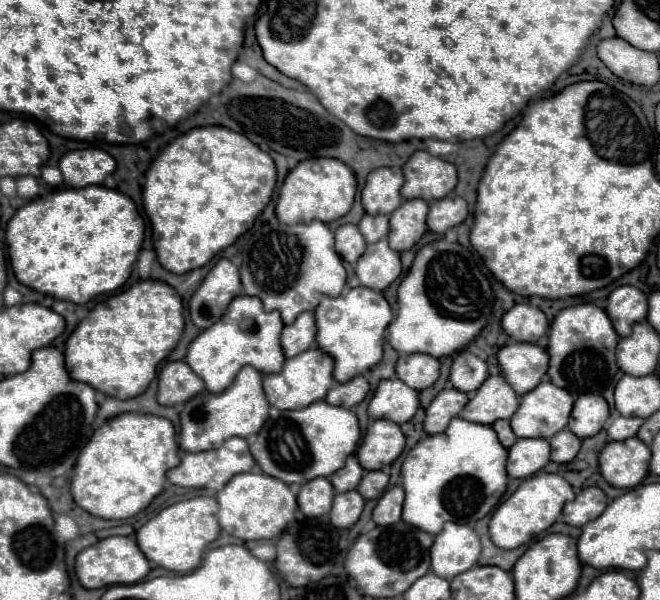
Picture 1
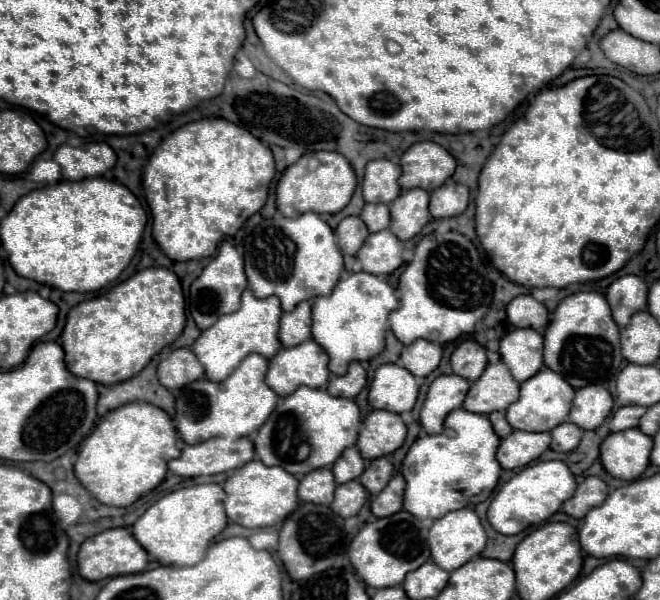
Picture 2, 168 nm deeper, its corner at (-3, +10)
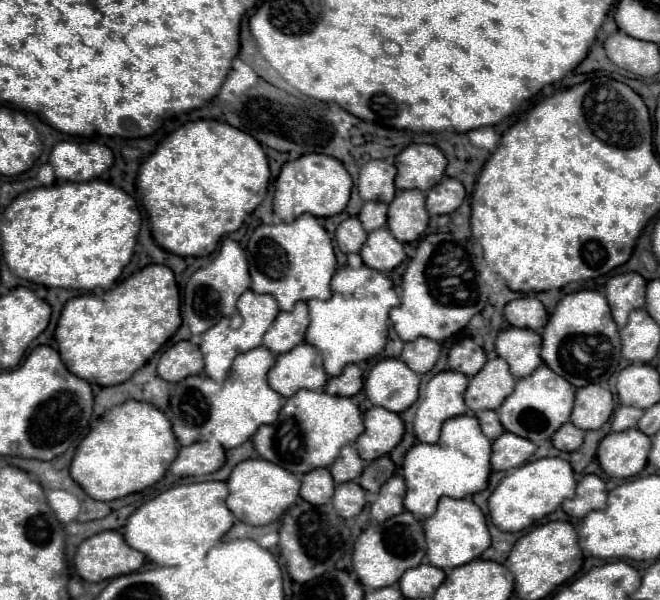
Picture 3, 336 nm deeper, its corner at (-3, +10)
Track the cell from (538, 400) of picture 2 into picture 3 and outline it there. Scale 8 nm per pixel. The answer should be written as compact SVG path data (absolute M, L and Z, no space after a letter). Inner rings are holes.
M541 364L531 376L525 376L517 382L513 394L507 396L507 400L497 410L499 420L507 432L523 436L535 444L541 440L549 440L565 422L569 422L575 392L577 388L573 384L551 372L547 364Z

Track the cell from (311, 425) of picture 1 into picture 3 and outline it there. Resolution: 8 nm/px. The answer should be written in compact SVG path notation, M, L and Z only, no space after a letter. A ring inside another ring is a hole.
M299 390L295 396L287 398L287 404L281 408L275 424L259 428L253 436L253 444L261 458L283 466L293 474L305 474L315 468L331 466L339 450L345 444L355 442L361 432L361 412L351 398L329 396L323 390Z

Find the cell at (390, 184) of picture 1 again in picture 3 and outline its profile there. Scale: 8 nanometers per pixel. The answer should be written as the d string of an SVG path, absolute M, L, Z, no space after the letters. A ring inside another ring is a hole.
M369 160L359 174L359 196L367 200L379 200L389 204L395 196L395 166L385 160Z

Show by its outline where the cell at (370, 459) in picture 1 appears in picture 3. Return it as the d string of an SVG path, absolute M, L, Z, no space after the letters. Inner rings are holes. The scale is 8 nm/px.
M373 406L363 416L365 430L359 436L357 452L363 460L371 462L379 456L387 456L403 438L403 420L395 412L387 412L385 408Z

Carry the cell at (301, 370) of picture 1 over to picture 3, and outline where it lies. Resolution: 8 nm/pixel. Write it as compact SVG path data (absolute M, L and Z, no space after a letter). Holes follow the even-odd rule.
M299 344L291 352L277 356L277 362L269 372L269 384L285 398L301 388L321 390L327 384L321 352L311 344Z

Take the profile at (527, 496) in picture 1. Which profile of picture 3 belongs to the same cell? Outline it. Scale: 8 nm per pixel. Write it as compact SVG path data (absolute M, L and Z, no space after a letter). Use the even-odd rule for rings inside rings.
M539 458L527 462L519 468L509 470L499 486L489 496L489 516L491 522L507 532L521 532L555 512L563 500L575 496L575 476L573 468L563 458Z

